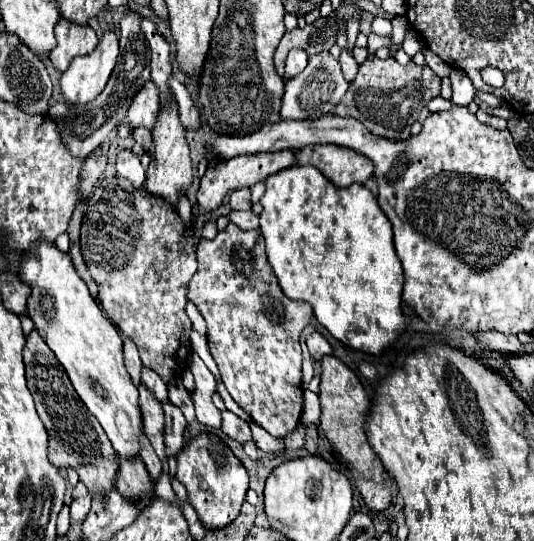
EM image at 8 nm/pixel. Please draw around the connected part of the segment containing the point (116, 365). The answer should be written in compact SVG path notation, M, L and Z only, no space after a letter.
M38 242L36 248L24 252L20 278L32 290L28 296L26 314L68 372L70 382L82 402L102 424L116 454L122 458L138 456L142 414L138 406L138 388L130 382L124 368L122 338L92 300L88 286L76 274L70 256L62 254L54 244Z

